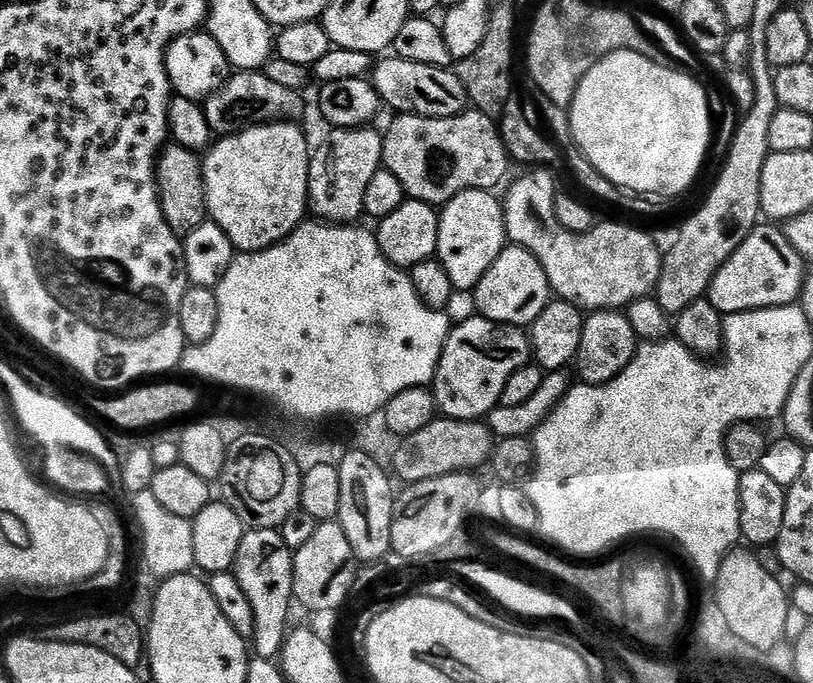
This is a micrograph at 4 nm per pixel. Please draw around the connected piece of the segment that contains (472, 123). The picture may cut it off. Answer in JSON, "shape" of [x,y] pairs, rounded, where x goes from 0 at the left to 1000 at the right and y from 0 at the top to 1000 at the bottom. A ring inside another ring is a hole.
{"shape":[[[574,161],[561,171],[517,171],[488,168],[488,176],[471,195],[471,245],[490,266],[494,266],[501,291],[524,296],[533,302],[554,297],[560,287],[573,278],[610,278],[625,252],[627,230],[616,199],[616,189],[606,171],[597,164]]]}

